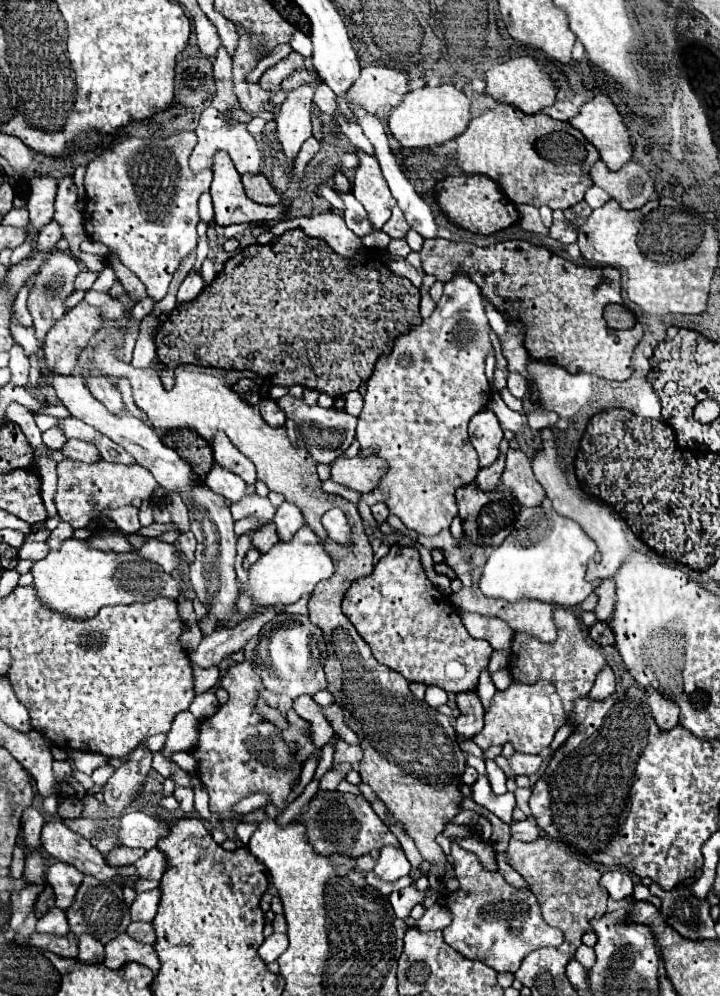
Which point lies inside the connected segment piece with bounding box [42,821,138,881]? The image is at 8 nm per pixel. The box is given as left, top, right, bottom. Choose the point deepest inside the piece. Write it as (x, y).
(61, 842)

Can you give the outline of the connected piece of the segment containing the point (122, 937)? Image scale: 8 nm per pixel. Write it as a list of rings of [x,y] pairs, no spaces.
[[[120,933],[116,939],[106,943],[106,959],[104,959],[106,967],[120,969],[122,965],[132,961],[150,967],[154,973],[158,973],[160,969],[160,959],[154,947],[132,939],[128,933]]]

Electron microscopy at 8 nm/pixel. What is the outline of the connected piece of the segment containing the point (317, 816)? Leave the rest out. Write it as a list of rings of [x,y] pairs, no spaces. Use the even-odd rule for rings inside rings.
[[[318,791],[318,795],[308,803],[308,811],[302,813],[300,821],[306,825],[306,835],[320,855],[348,855],[360,857],[370,853],[372,849],[380,849],[384,845],[398,845],[394,833],[378,819],[366,799],[354,797],[350,793],[338,791]]]

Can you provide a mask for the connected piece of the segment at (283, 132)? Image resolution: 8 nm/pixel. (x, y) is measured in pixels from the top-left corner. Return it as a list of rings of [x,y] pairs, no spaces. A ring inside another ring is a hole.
[[[308,69],[308,73],[314,79],[314,85],[302,85],[298,89],[286,91],[286,99],[280,107],[280,115],[276,119],[278,123],[278,139],[282,143],[282,149],[288,159],[288,167],[292,167],[294,157],[298,155],[302,143],[312,137],[312,125],[310,125],[310,105],[314,97],[314,87],[320,83],[316,71]]]

